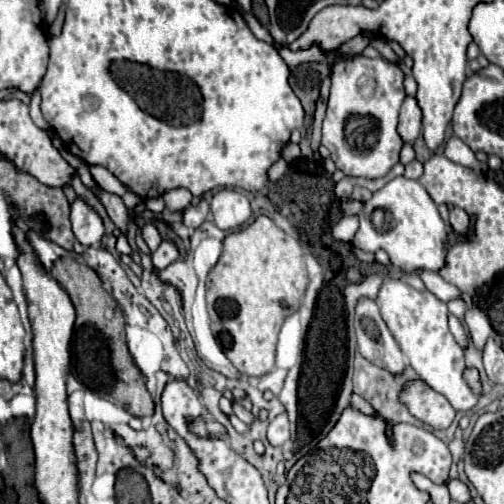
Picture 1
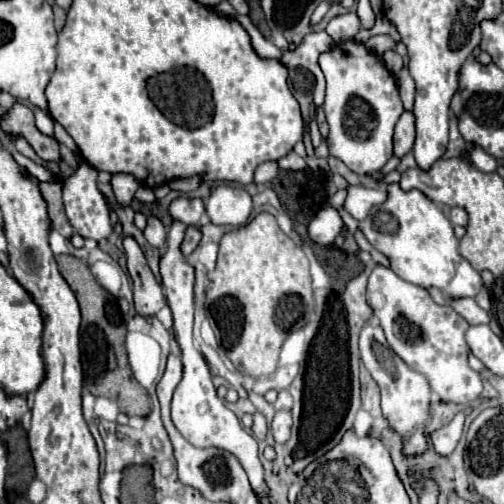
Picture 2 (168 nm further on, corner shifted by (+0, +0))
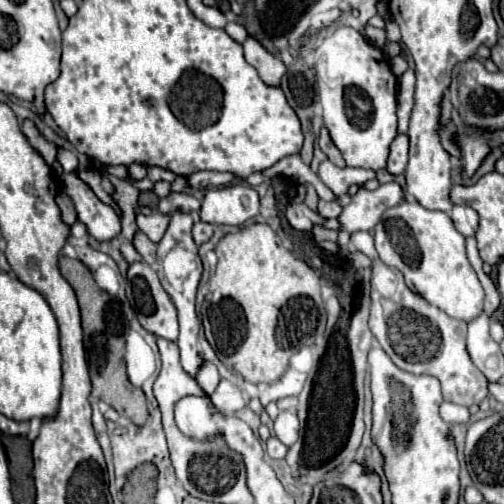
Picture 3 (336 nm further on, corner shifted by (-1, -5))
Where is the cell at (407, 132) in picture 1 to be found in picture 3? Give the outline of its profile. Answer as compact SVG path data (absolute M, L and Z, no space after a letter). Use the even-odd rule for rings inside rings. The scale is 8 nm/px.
M398 134L394 142L390 144L390 156L388 156L388 172L390 174L402 174L406 170L408 162L408 138L406 134Z

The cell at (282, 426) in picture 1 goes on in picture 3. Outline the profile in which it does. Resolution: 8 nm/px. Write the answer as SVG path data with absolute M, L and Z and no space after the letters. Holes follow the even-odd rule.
M280 412L278 418L274 420L274 432L276 432L276 438L280 442L284 442L286 446L292 446L298 438L298 418L296 414L292 412Z

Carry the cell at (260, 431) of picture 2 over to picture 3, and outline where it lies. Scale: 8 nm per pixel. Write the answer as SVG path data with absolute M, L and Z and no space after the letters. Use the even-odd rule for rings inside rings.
M270 436L268 440L266 440L266 454L270 456L270 458L284 458L286 456L286 446L278 440L278 438L274 438L274 436Z

